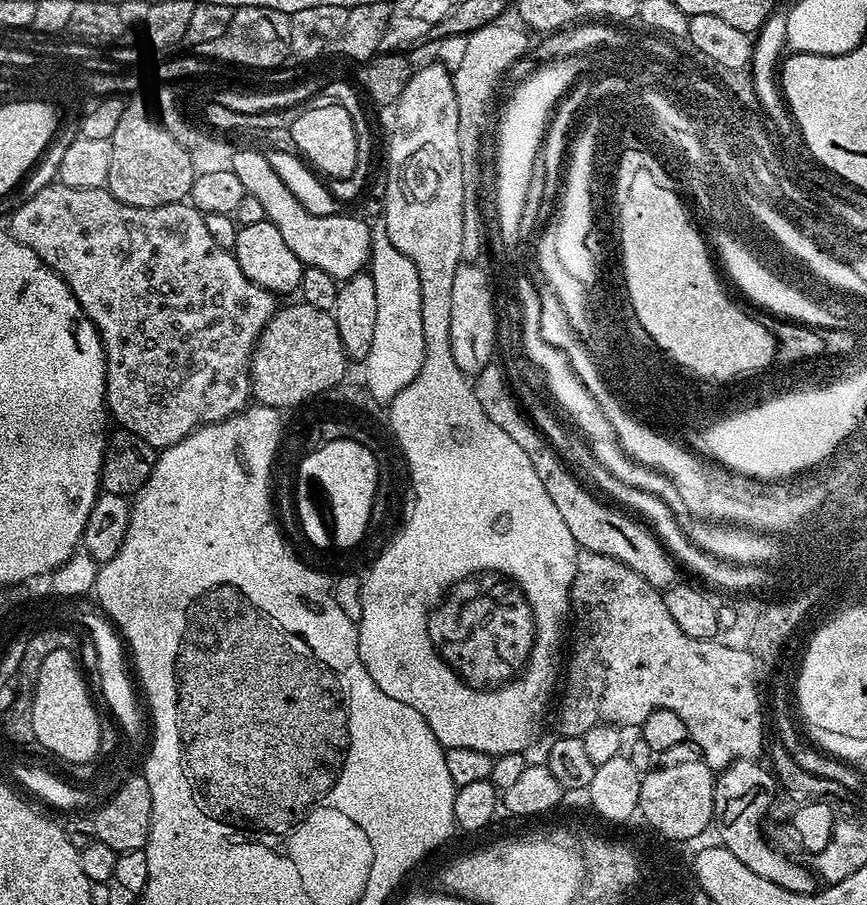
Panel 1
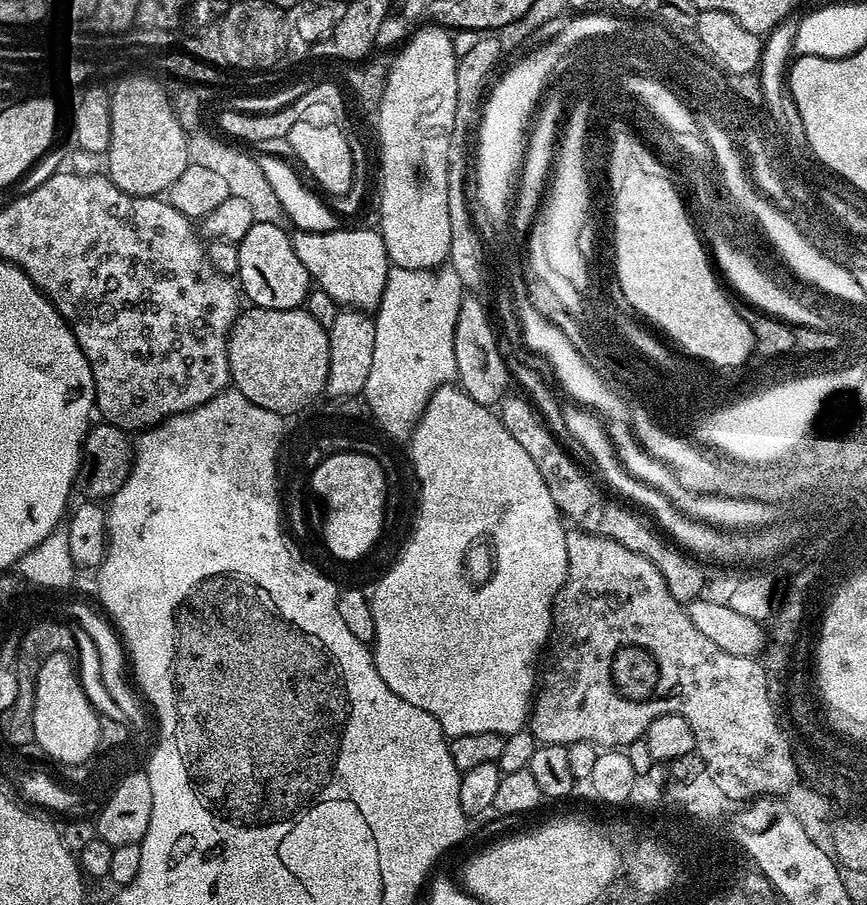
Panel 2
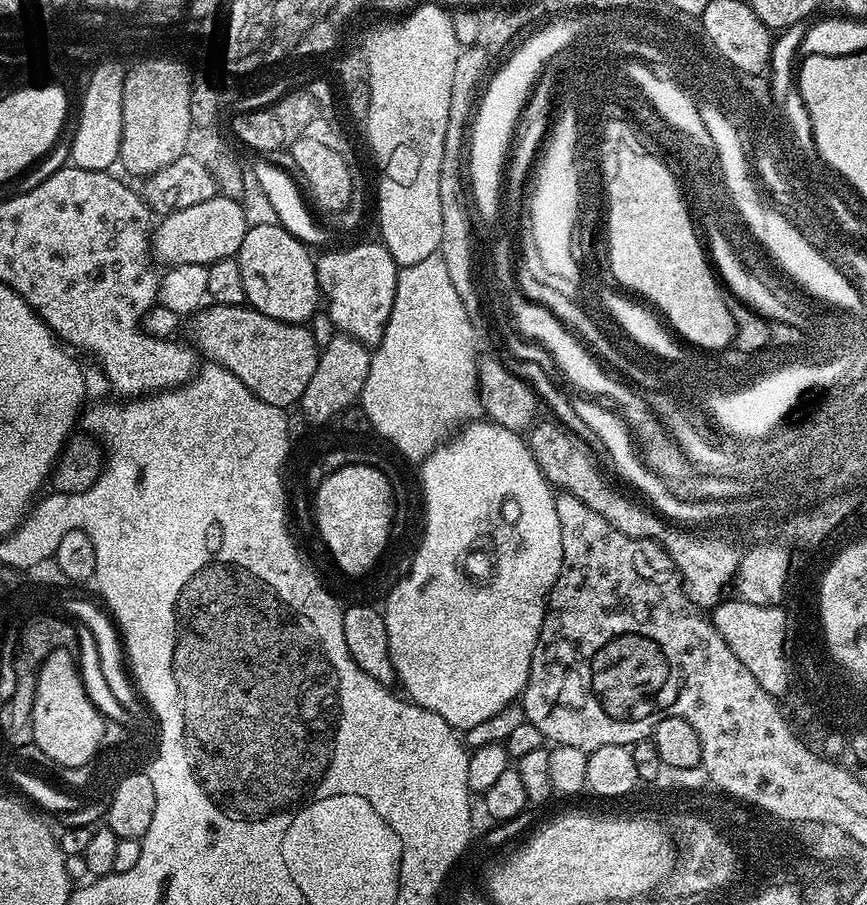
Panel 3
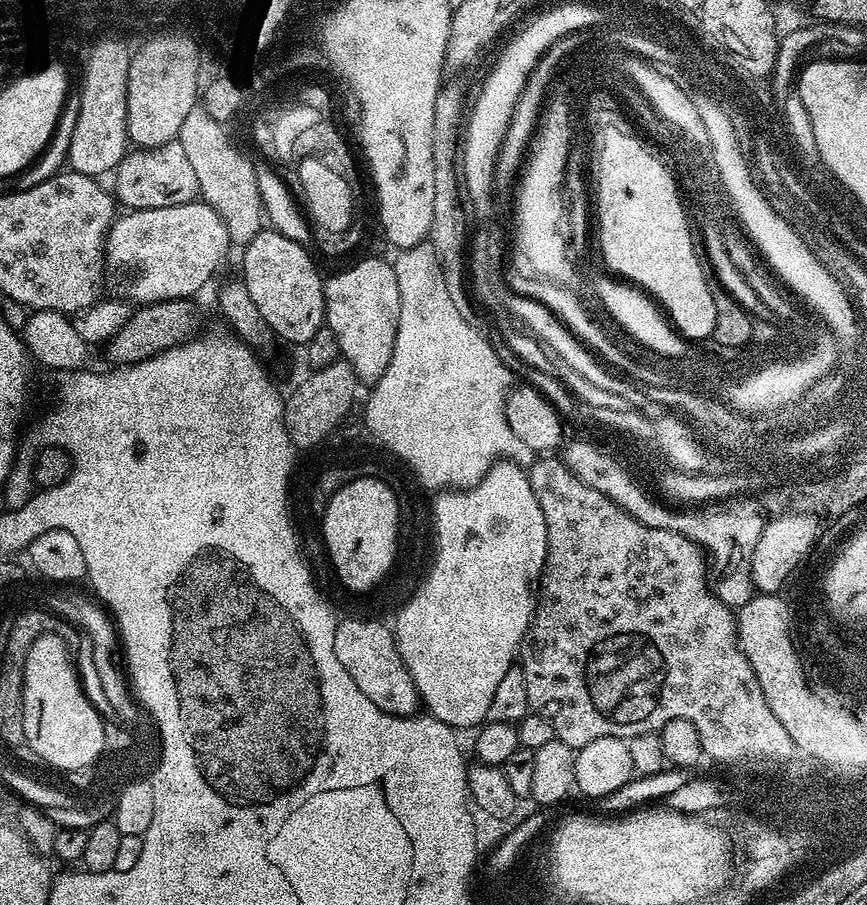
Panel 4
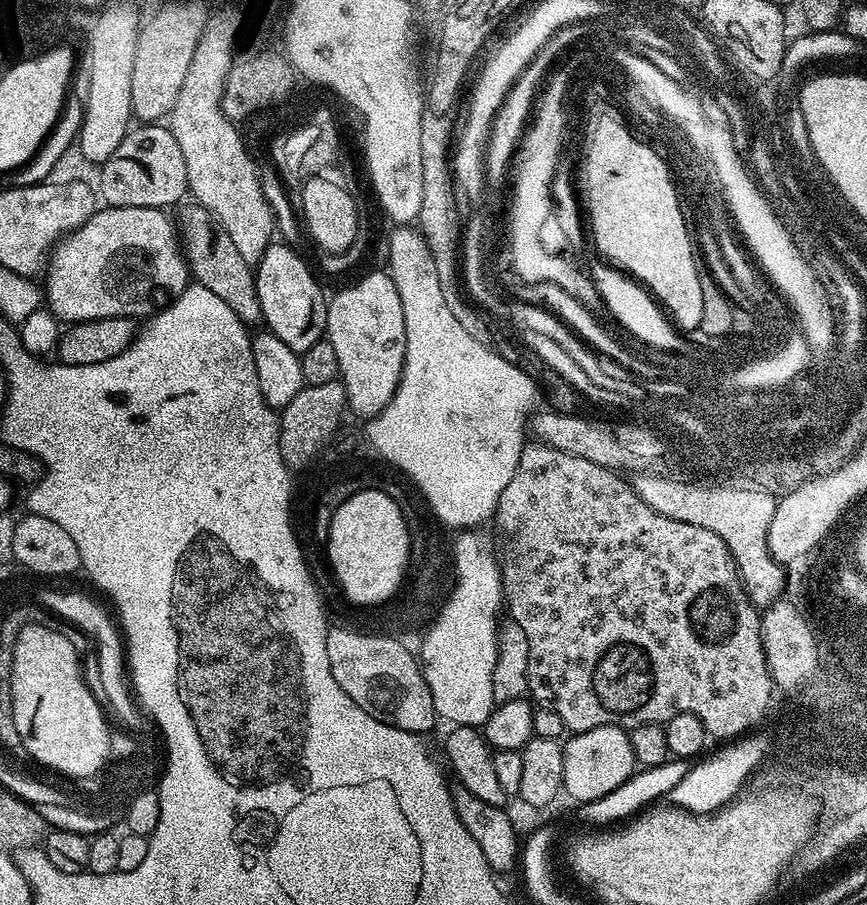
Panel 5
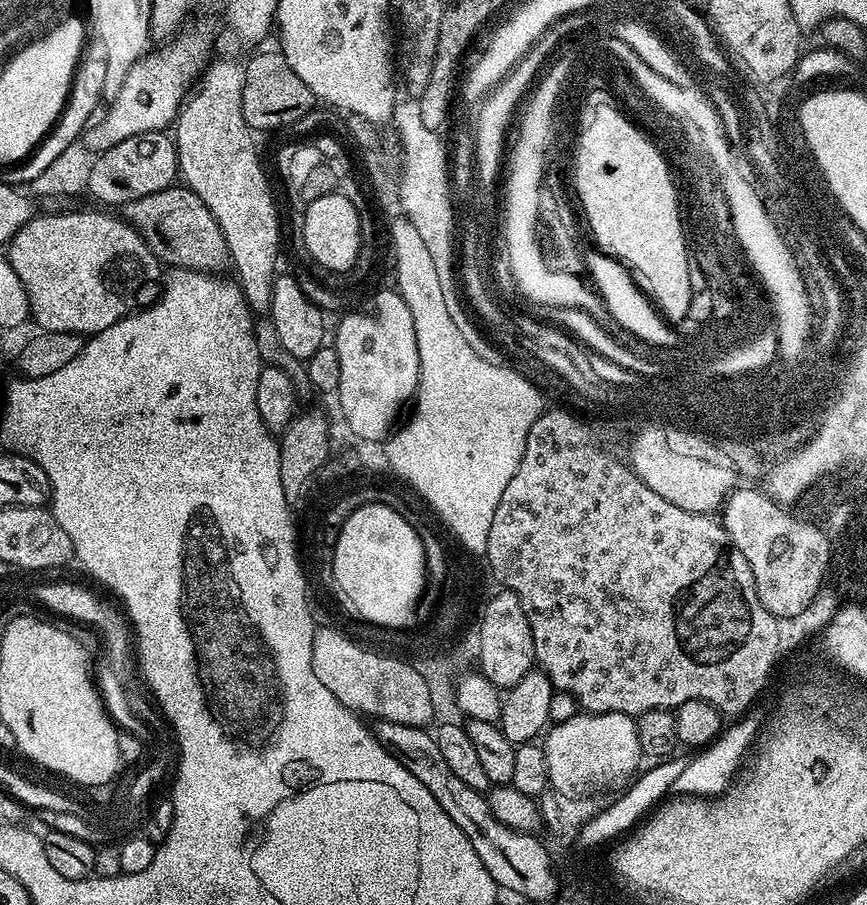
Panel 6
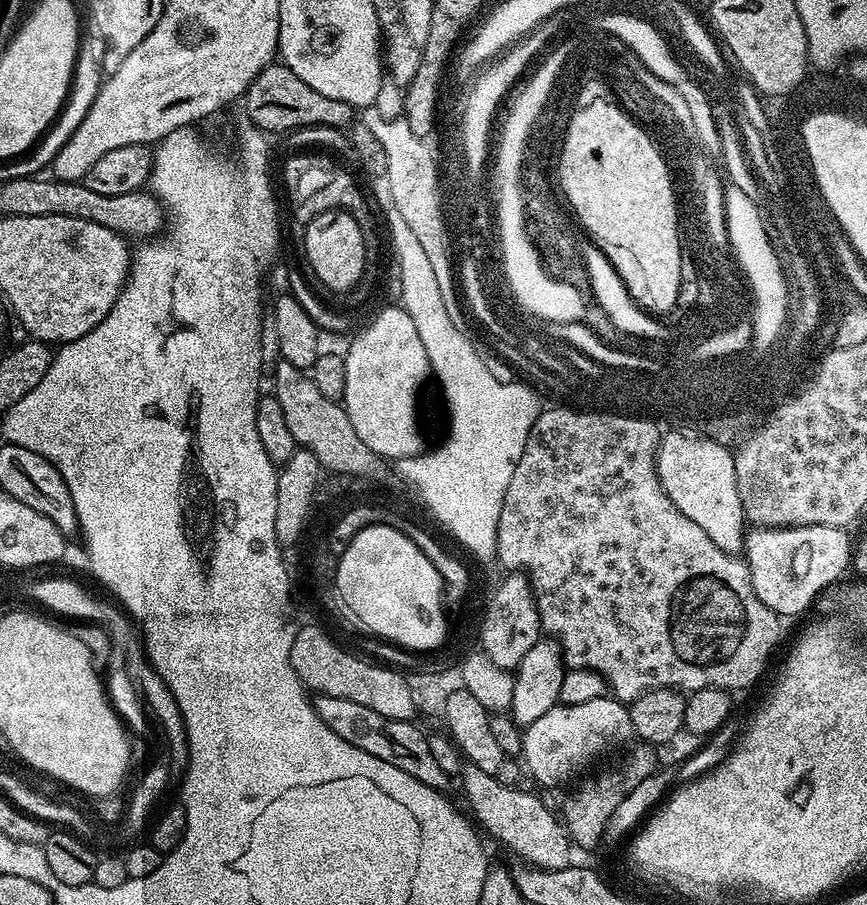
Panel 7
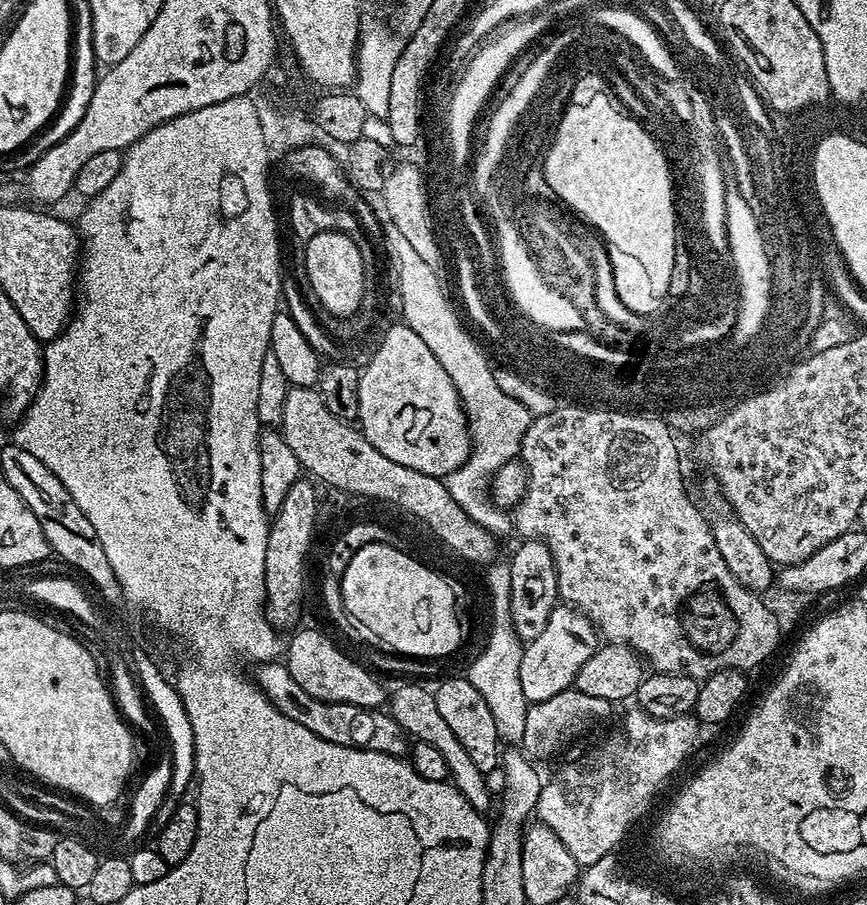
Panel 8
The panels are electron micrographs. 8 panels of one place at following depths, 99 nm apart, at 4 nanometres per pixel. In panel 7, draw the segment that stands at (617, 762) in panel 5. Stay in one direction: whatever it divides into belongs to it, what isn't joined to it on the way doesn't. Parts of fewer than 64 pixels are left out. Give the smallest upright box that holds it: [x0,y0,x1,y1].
[520,694,633,788]

